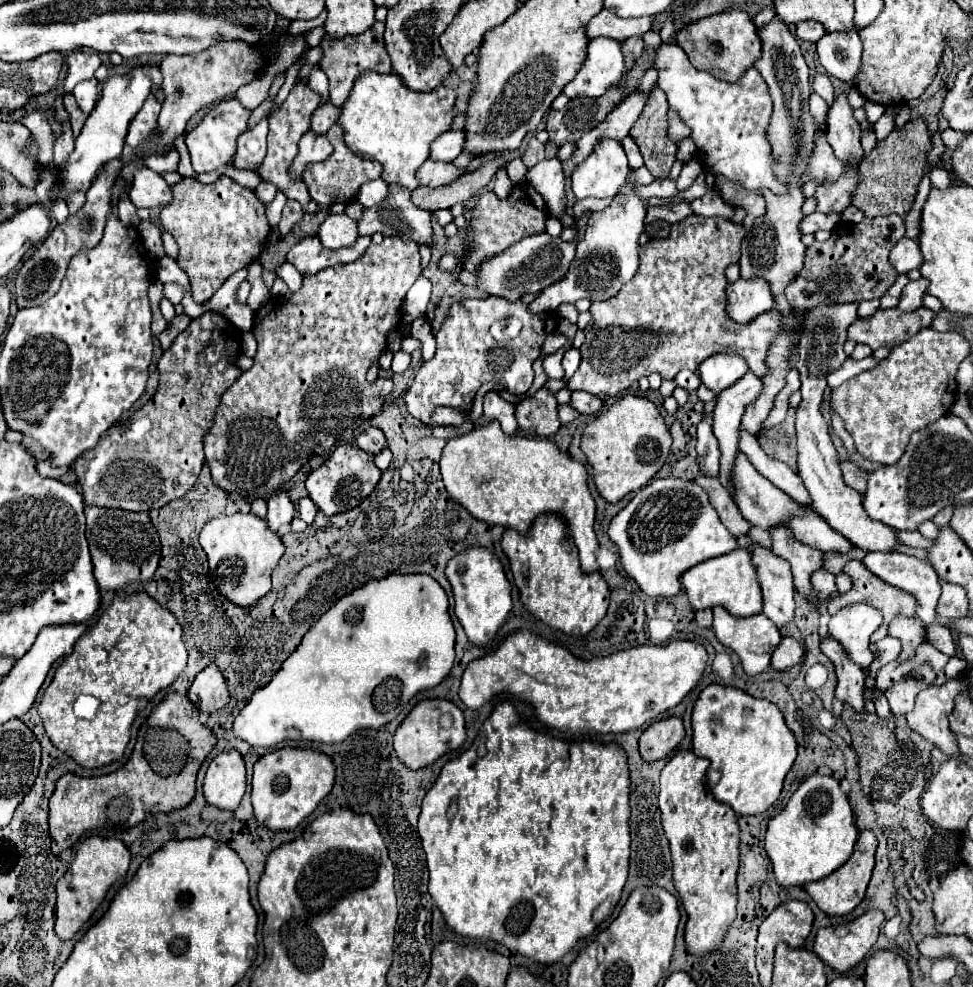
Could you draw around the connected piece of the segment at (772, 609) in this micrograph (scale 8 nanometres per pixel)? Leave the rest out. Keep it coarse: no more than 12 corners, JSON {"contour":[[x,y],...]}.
{"contour":[[749,543],[763,613],[777,627],[793,619],[789,563]]}

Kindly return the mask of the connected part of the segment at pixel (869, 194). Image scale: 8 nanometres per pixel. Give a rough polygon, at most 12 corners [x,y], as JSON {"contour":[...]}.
{"contour":[[907,121],[861,161],[851,205],[905,217],[931,137]]}

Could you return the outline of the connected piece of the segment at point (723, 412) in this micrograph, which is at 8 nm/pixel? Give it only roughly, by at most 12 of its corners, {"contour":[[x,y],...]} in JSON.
{"contour":[[751,371],[717,395],[713,431],[721,449],[719,481],[735,495],[743,411],[763,383]]}

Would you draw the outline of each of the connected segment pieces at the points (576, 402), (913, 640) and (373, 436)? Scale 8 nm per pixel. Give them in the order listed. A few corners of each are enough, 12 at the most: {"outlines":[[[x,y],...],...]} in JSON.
{"outlines":[[[573,391],[569,405],[577,413],[591,415],[603,399],[585,391]],[[897,615],[889,635],[903,645],[899,663],[911,661],[925,643],[925,627],[919,617]],[[369,427],[357,437],[359,449],[377,455],[385,447],[385,435]]]}

